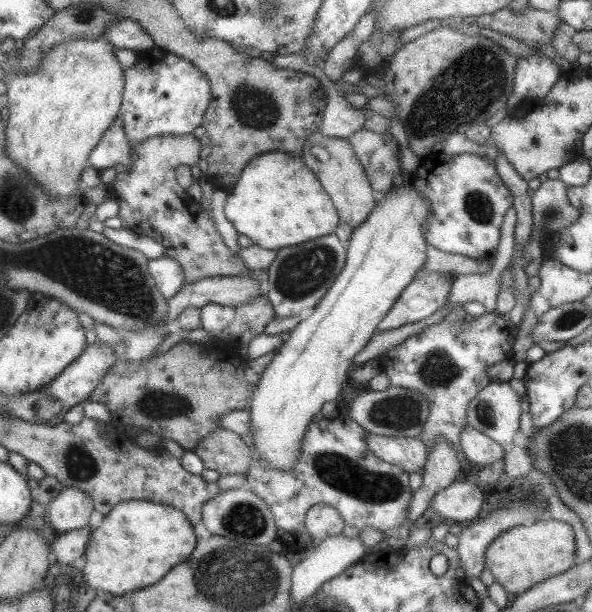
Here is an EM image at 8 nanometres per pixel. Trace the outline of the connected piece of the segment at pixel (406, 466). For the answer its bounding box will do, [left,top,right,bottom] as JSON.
[366,433,428,473]

